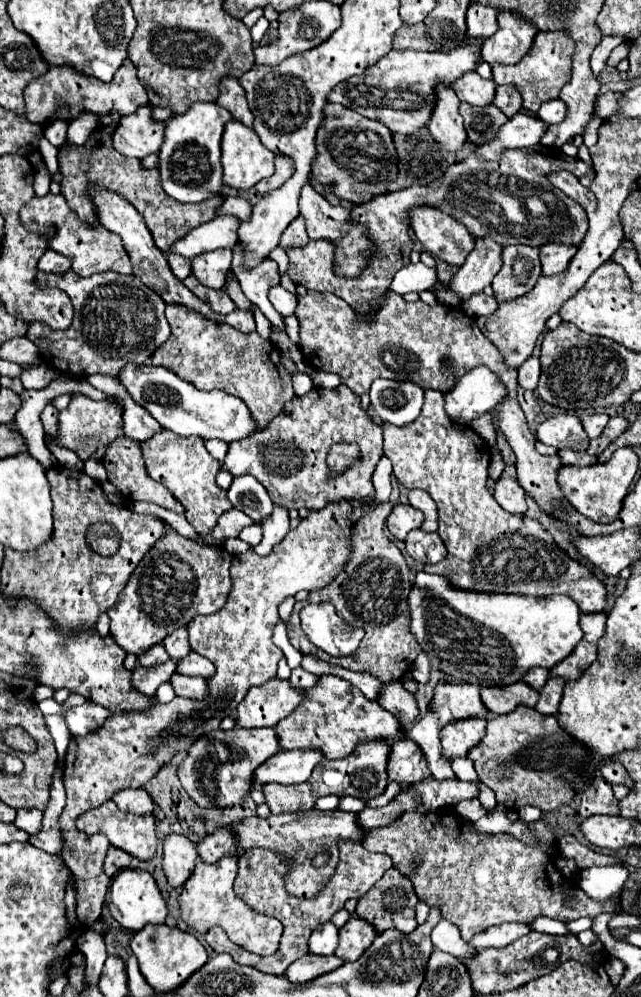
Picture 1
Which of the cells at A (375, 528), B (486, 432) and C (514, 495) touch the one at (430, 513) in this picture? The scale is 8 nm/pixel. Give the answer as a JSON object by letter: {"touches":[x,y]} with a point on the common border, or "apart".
{"A":"apart","B":"apart","C":"apart"}

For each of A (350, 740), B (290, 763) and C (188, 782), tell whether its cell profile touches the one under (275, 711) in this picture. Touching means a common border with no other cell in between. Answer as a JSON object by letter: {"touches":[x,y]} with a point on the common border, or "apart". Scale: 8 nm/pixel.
{"A":{"touches":[293,709]},"B":"apart","C":{"touches":[254,728]}}

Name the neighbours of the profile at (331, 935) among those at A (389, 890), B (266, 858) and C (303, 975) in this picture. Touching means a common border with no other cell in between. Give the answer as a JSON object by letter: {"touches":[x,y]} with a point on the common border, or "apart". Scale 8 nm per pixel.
{"A":"apart","B":{"touches":[311,933]},"C":{"touches":[320,955]}}

